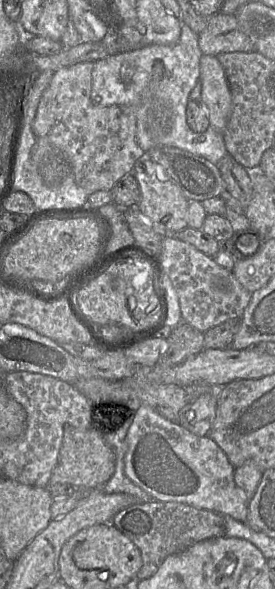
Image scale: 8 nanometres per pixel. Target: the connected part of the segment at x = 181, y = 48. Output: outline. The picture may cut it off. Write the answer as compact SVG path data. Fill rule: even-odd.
M182 24L179 41L173 45L148 45L96 61L92 71L91 101L99 107L130 105L136 108L136 141L144 152L155 146L174 146L219 165L228 154L223 135L210 126L202 133L194 132L186 118L190 93L200 79L202 55L198 35ZM158 62L164 66L161 77L154 75Z

